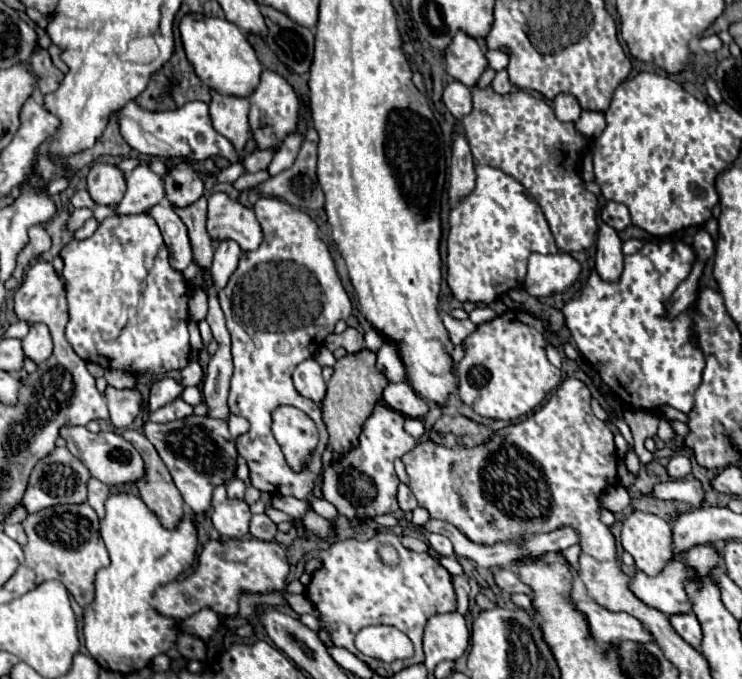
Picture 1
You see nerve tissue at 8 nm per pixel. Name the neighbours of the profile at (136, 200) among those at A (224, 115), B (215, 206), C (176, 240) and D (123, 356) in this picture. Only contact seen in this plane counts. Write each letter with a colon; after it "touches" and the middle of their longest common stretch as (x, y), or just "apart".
A: apart
B: apart
C: touches (155, 205)
D: touches (131, 213)

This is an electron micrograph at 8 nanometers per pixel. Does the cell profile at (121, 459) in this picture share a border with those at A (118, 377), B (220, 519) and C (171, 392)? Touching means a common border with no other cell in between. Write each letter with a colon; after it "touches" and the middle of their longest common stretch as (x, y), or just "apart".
A: apart
B: apart
C: apart

